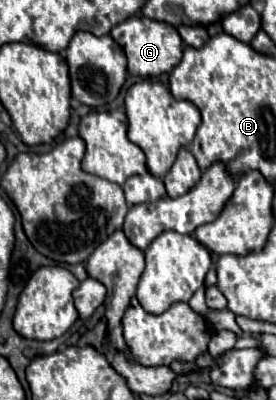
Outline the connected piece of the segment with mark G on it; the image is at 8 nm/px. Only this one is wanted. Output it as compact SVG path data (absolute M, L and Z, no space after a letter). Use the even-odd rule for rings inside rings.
M130 16L128 20L116 24L110 30L110 36L116 44L122 46L126 58L128 58L128 72L132 76L160 76L166 72L172 72L172 68L180 62L182 56L182 40L170 24L156 24L156 20L144 20L144 16Z

